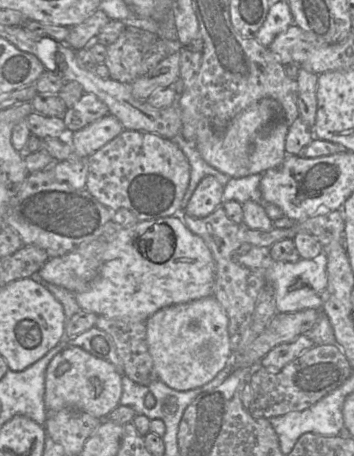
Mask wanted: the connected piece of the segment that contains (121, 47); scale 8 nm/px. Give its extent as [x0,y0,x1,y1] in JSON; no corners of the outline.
[104,25,203,84]

